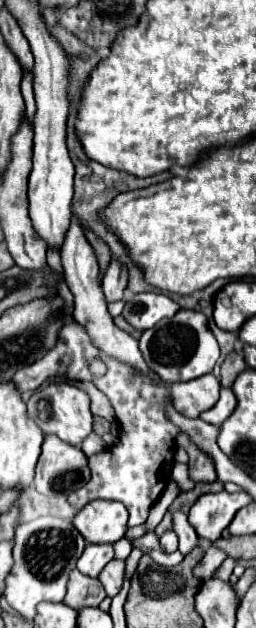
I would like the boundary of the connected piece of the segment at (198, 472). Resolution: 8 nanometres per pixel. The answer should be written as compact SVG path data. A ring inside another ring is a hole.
M179 435L177 441L179 441L179 447L183 447L189 455L189 477L191 477L191 481L213 483L217 479L217 475L215 475L215 467L211 463L211 459L207 455L203 457L203 453L199 453L199 449L195 449L195 445L191 445L189 437Z

